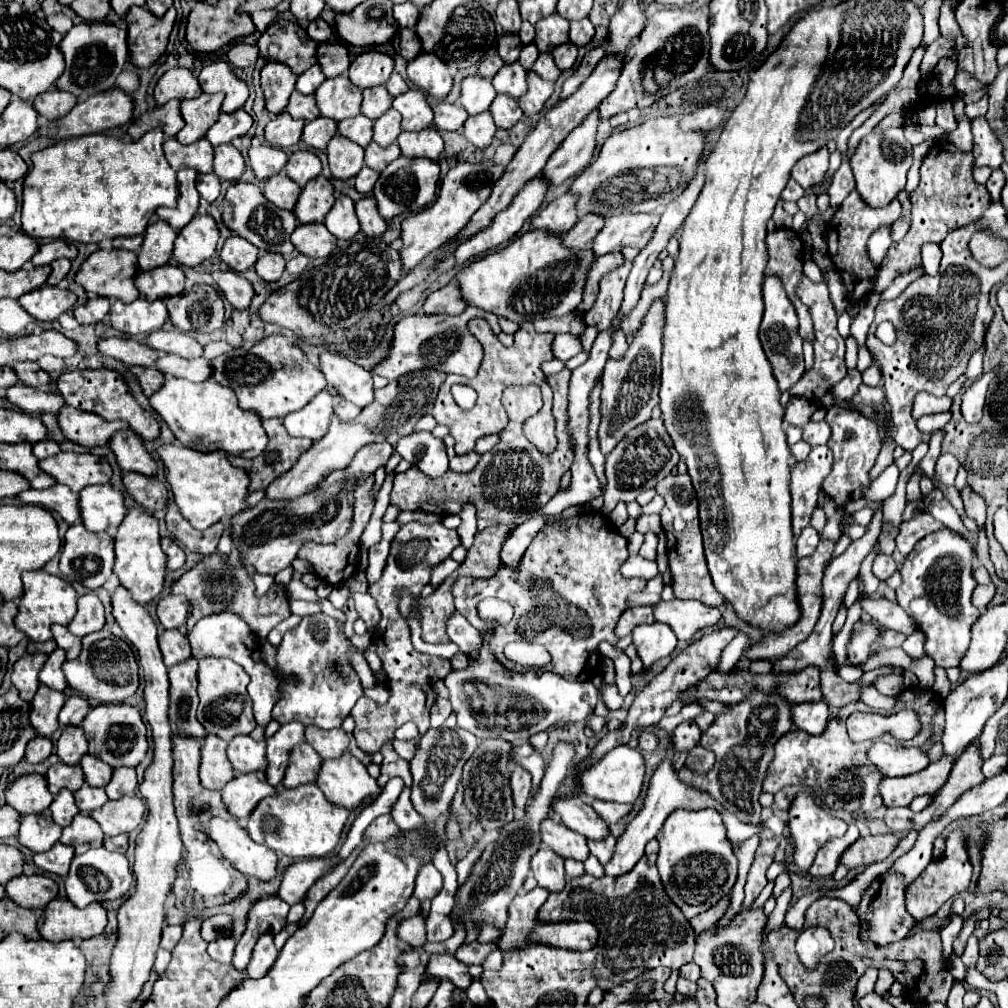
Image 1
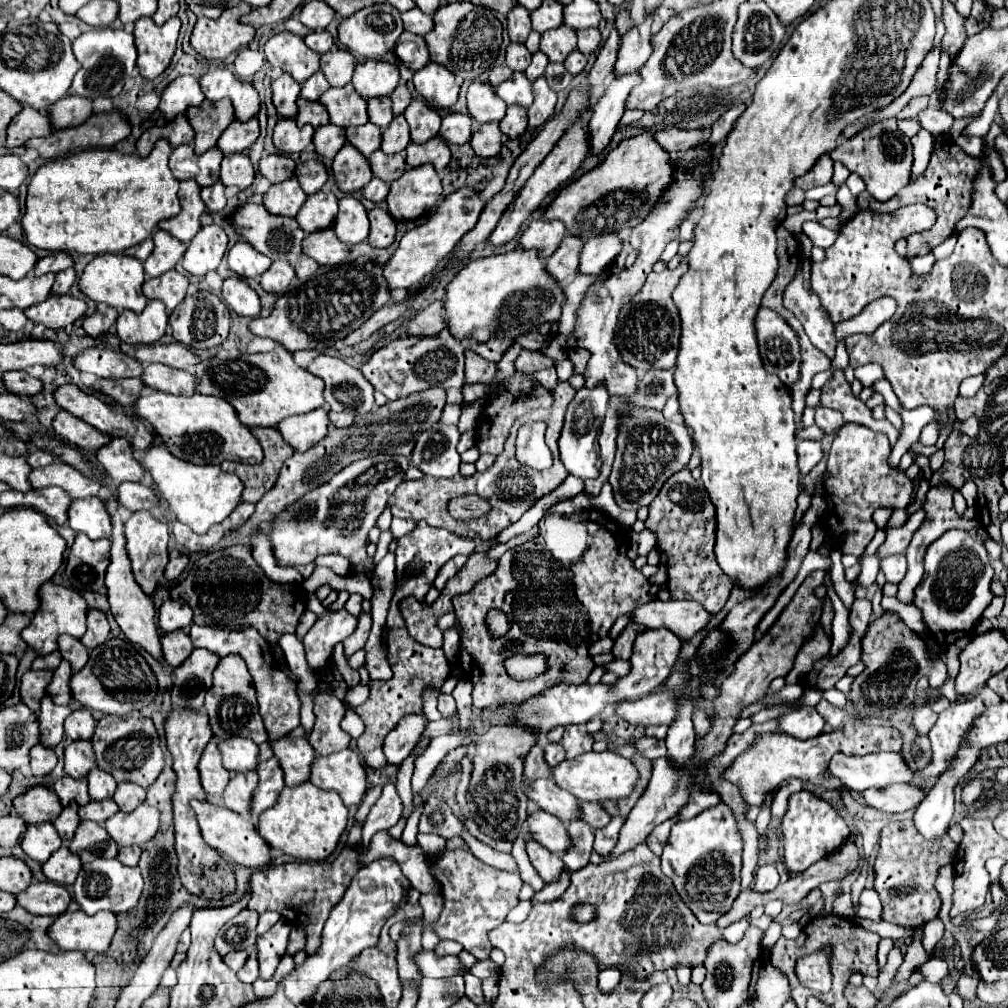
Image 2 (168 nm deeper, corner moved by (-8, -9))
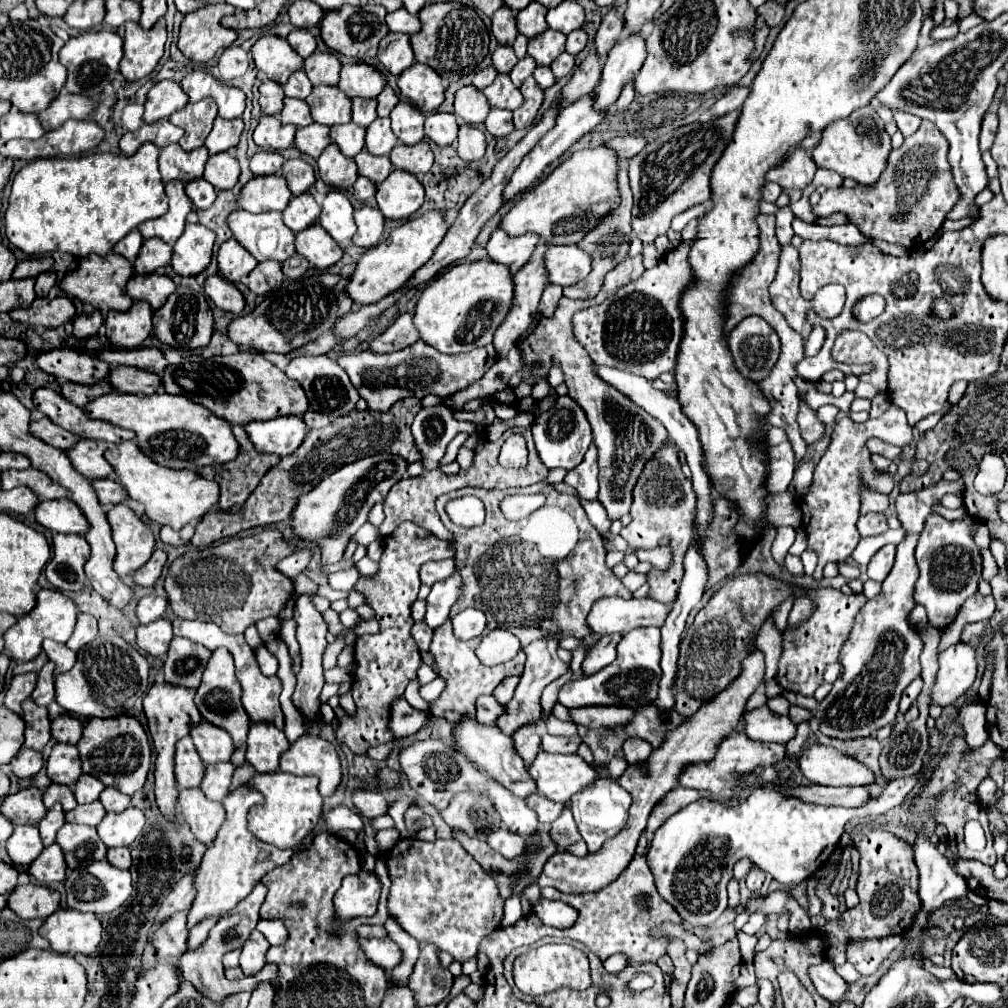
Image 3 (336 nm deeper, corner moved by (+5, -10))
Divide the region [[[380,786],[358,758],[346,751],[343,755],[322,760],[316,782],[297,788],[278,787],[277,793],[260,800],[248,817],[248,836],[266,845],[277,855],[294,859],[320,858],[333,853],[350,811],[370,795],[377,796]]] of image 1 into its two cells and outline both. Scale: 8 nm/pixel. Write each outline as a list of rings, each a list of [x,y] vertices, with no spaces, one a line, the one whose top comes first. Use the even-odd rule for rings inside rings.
[[[348,751],[341,756],[322,760],[314,783],[327,800],[350,811],[367,796],[380,793],[377,779],[372,778],[366,765]]]
[[[315,783],[297,788],[278,787],[277,793],[260,800],[248,817],[248,836],[277,855],[294,859],[320,858],[333,853],[350,810],[327,800]]]

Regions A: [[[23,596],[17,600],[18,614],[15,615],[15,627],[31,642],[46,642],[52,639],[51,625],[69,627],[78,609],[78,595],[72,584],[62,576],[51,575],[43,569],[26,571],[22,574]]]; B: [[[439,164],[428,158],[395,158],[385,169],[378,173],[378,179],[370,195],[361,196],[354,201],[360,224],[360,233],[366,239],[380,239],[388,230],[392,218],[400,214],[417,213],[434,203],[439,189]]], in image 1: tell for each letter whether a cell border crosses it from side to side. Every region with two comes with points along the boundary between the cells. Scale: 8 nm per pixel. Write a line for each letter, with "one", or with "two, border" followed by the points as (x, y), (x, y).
A: one
B: two, border (371, 193), (378, 213), (388, 222)

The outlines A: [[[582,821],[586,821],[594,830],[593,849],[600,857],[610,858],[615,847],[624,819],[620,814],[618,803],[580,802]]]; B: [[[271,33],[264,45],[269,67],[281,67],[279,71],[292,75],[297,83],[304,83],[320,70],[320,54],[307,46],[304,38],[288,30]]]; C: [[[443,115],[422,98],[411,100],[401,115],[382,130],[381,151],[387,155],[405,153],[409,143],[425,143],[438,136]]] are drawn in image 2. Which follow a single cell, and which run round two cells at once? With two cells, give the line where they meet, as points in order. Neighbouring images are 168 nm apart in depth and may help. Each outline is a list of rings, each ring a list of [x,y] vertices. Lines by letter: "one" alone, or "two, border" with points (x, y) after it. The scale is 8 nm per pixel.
A: two, border (601, 804), (609, 814), (609, 820), (605, 825), (594, 830)
B: one
C: two, border (403, 114), (409, 127), (411, 142)

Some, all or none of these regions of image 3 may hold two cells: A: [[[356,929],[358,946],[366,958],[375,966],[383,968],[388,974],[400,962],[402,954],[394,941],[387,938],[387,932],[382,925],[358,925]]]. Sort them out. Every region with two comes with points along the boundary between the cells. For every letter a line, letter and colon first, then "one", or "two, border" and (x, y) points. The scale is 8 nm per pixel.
A: two, border (357, 937), (372, 936), (386, 937)

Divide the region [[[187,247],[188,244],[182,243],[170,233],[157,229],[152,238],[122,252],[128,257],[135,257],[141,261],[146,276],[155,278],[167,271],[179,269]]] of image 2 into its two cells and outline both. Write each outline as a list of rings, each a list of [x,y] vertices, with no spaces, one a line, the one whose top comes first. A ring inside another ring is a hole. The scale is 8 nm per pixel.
[[[157,229],[152,238],[154,241],[153,253],[145,262],[142,262],[146,276],[155,278],[167,271],[179,269],[188,244],[182,243],[161,229]]]
[[[148,238],[143,243],[139,243],[139,245],[131,246],[131,248],[125,249],[122,251],[128,257],[135,257],[141,262],[145,262],[146,259],[153,253],[154,249],[154,241],[153,238]]]

